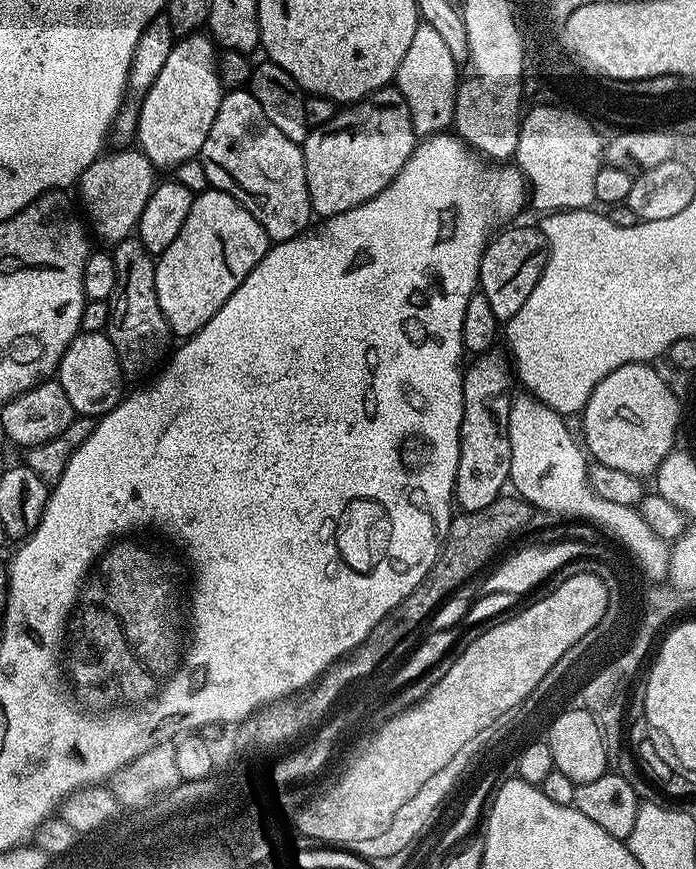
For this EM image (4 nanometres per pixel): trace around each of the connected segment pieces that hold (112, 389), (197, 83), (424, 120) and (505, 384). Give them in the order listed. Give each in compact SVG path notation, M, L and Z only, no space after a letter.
M81 332L66 346L58 369L58 382L70 398L70 406L77 416L99 418L118 406L125 395L126 377L120 368L118 354L104 332Z
M188 34L177 39L170 50L166 62L158 78L143 93L140 104L140 117L136 120L136 136L140 139L138 148L149 158L156 170L176 168L187 160L195 161L199 157L202 146L206 142L206 134L210 134L210 126L214 126L214 118L218 118L218 106L225 94L225 87L220 82L218 67L218 48L211 35Z
M421 23L414 30L414 42L406 50L406 58L402 58L402 66L398 66L394 87L402 94L406 106L410 110L412 125L417 137L427 138L447 133L453 127L452 116L456 113L456 76L457 57L450 54L446 41L434 30L434 26Z
M493 350L477 355L473 359L476 361L464 368L464 413L460 427L460 461L454 493L460 512L477 512L490 506L500 499L509 483L510 402L513 397L514 372L509 361L505 357L504 361L498 353L499 351Z

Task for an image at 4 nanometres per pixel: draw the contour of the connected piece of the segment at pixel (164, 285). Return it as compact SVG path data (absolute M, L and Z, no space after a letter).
M207 191L193 199L190 214L186 214L186 222L182 222L182 230L178 230L178 238L174 238L156 260L158 306L162 306L162 314L173 337L187 338L202 330L202 326L222 310L222 302L242 286L246 274L258 266L270 247L266 230L250 210L243 208L229 192Z

